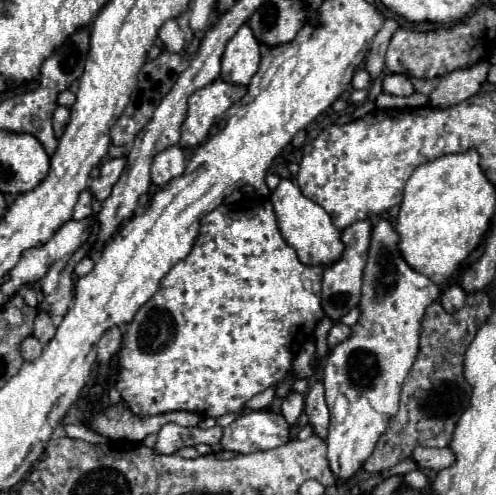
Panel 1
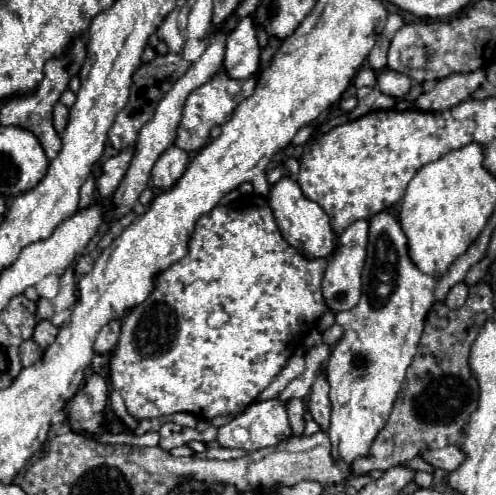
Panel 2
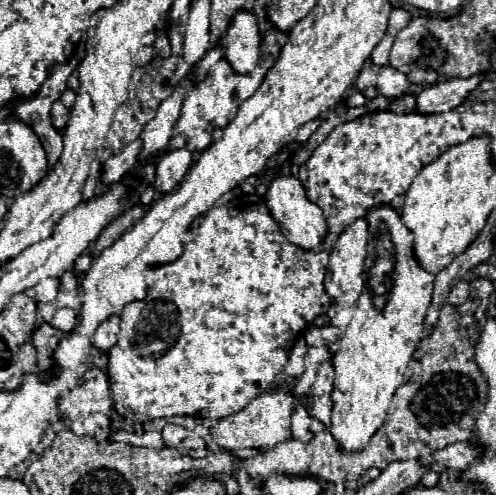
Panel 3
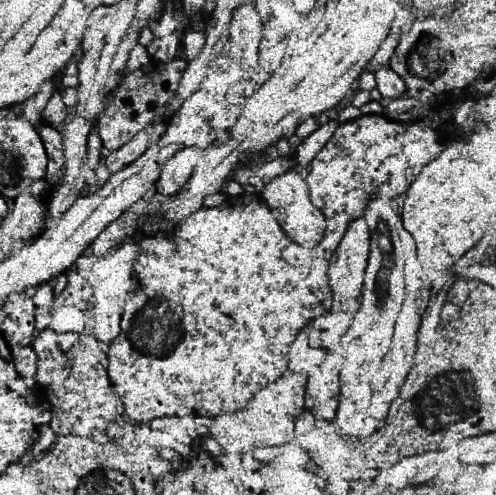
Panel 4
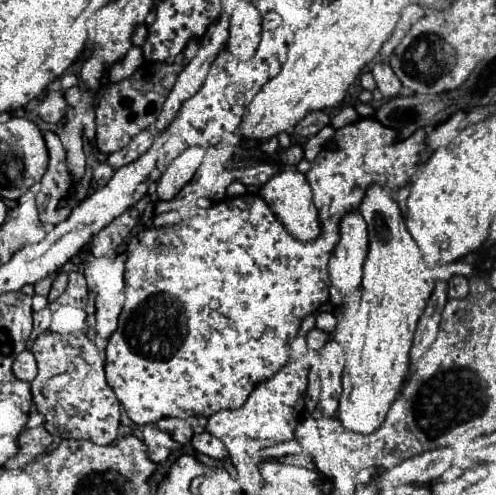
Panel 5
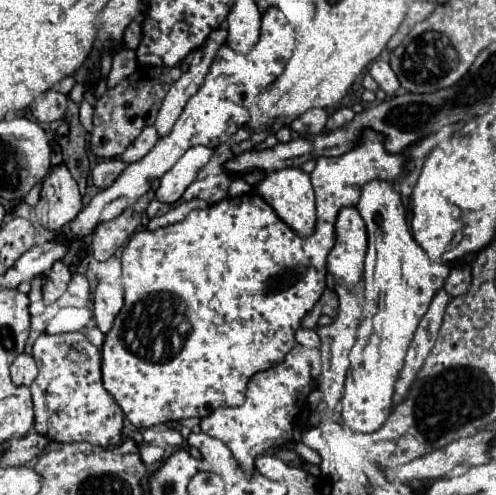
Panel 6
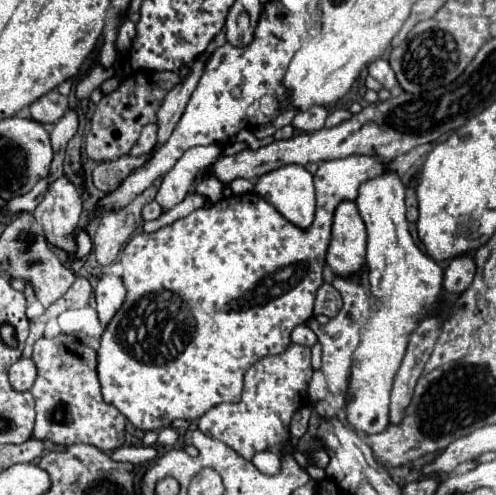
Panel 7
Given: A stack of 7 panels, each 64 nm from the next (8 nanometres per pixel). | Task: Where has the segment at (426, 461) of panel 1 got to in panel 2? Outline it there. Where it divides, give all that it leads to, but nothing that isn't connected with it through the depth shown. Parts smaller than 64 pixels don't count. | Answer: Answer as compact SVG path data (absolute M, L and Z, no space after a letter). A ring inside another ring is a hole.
M454 444L454 446L440 448L440 450L428 450L426 454L422 454L422 458L428 460L428 462L430 462L432 466L436 466L436 468L442 468L442 470L452 472L452 470L456 470L456 468L464 462L466 454L462 452L460 446Z

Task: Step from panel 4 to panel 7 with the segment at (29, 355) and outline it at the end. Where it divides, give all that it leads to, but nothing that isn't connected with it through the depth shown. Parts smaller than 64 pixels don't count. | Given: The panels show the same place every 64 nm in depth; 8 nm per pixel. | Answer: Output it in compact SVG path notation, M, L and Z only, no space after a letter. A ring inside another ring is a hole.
M20 358L8 372L10 376L10 386L16 392L28 392L36 380L36 366L28 358Z

